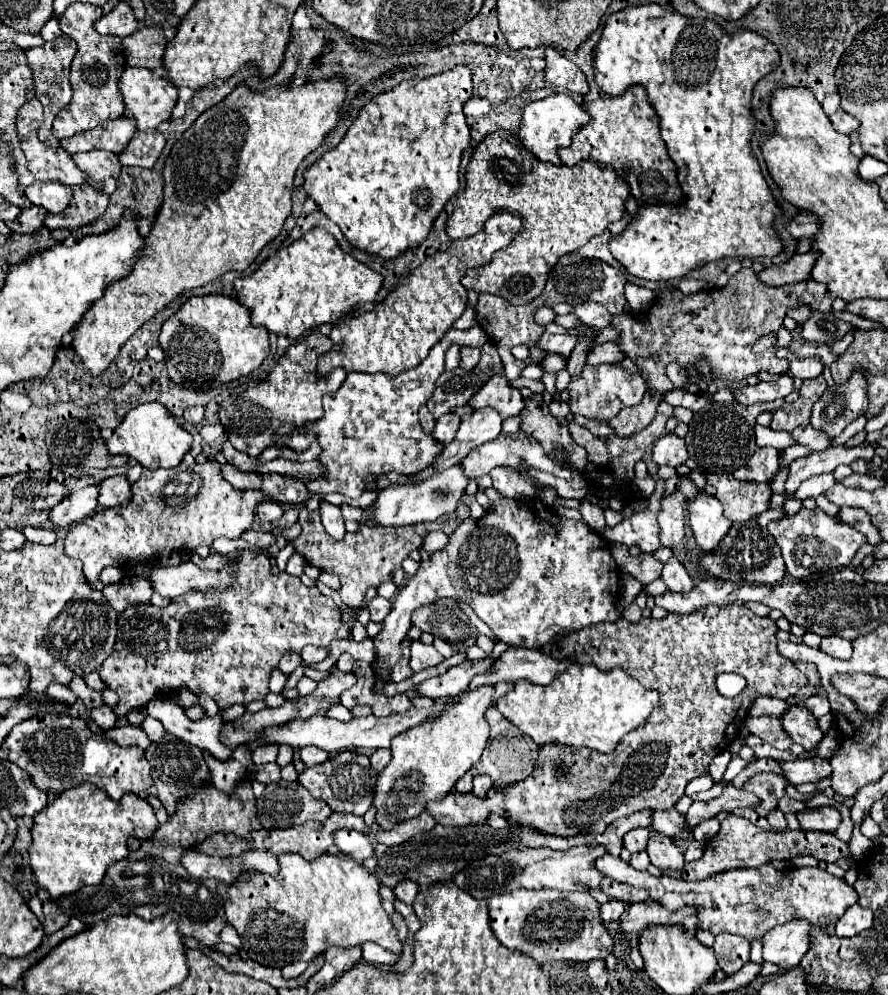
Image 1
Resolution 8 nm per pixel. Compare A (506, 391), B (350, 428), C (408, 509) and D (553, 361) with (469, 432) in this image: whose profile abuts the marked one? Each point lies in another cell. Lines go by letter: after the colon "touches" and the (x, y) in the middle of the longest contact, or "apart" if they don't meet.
A: touches (491, 407)
B: touches (438, 455)
C: touches (448, 467)
D: apart

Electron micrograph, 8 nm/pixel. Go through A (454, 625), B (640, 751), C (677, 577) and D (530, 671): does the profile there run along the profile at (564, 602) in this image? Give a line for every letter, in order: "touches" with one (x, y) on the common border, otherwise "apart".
A: touches (420, 607)
B: touches (590, 626)
C: apart
D: touches (526, 647)

